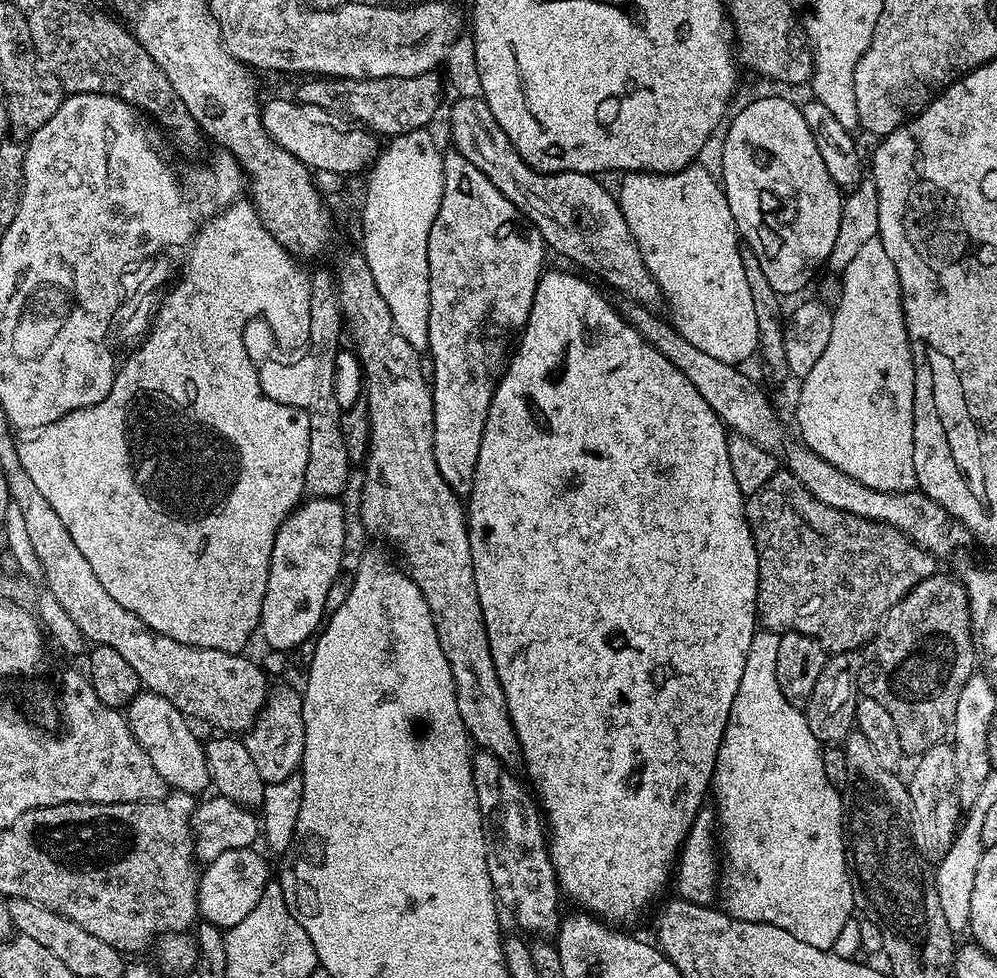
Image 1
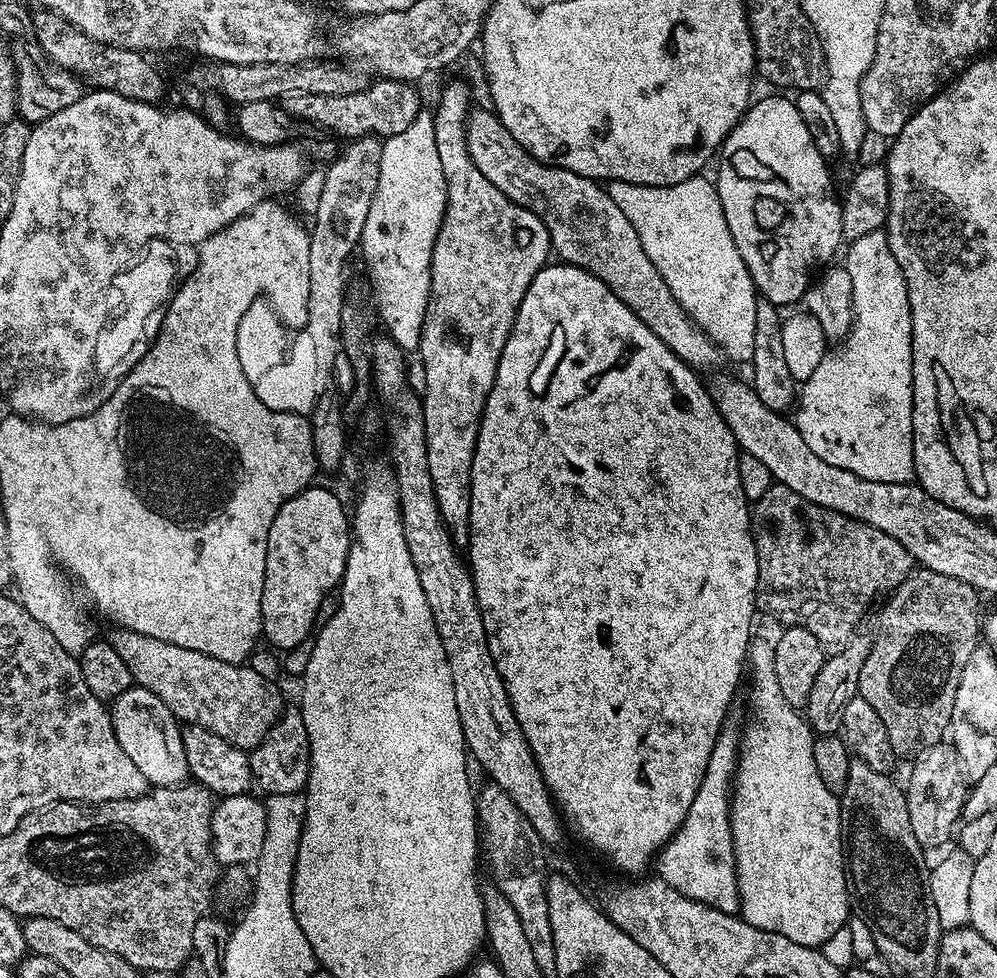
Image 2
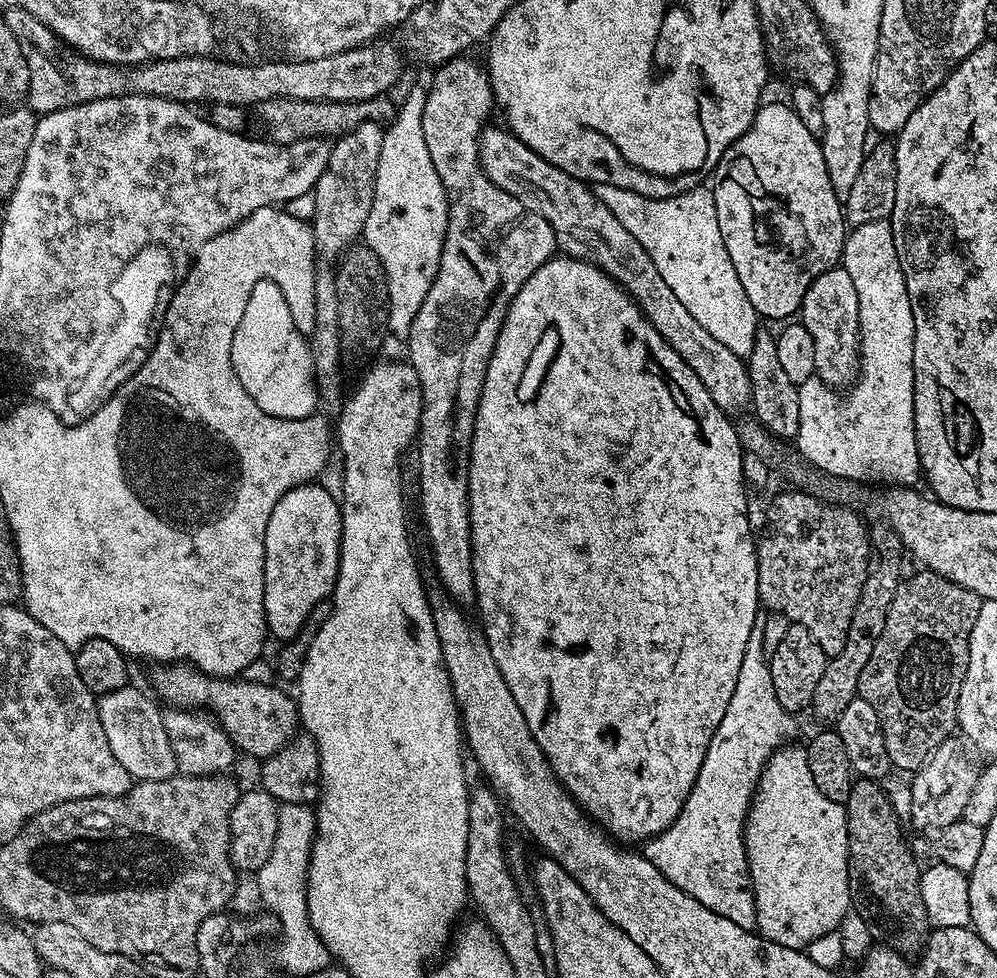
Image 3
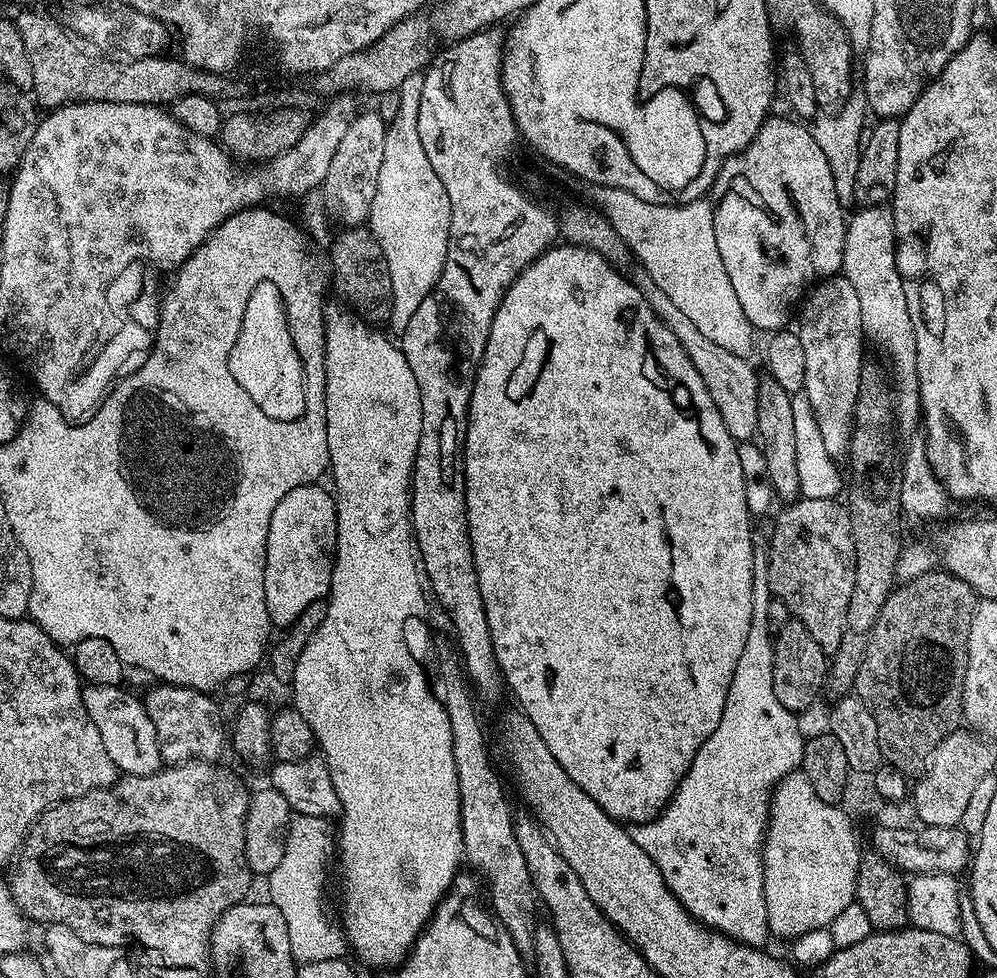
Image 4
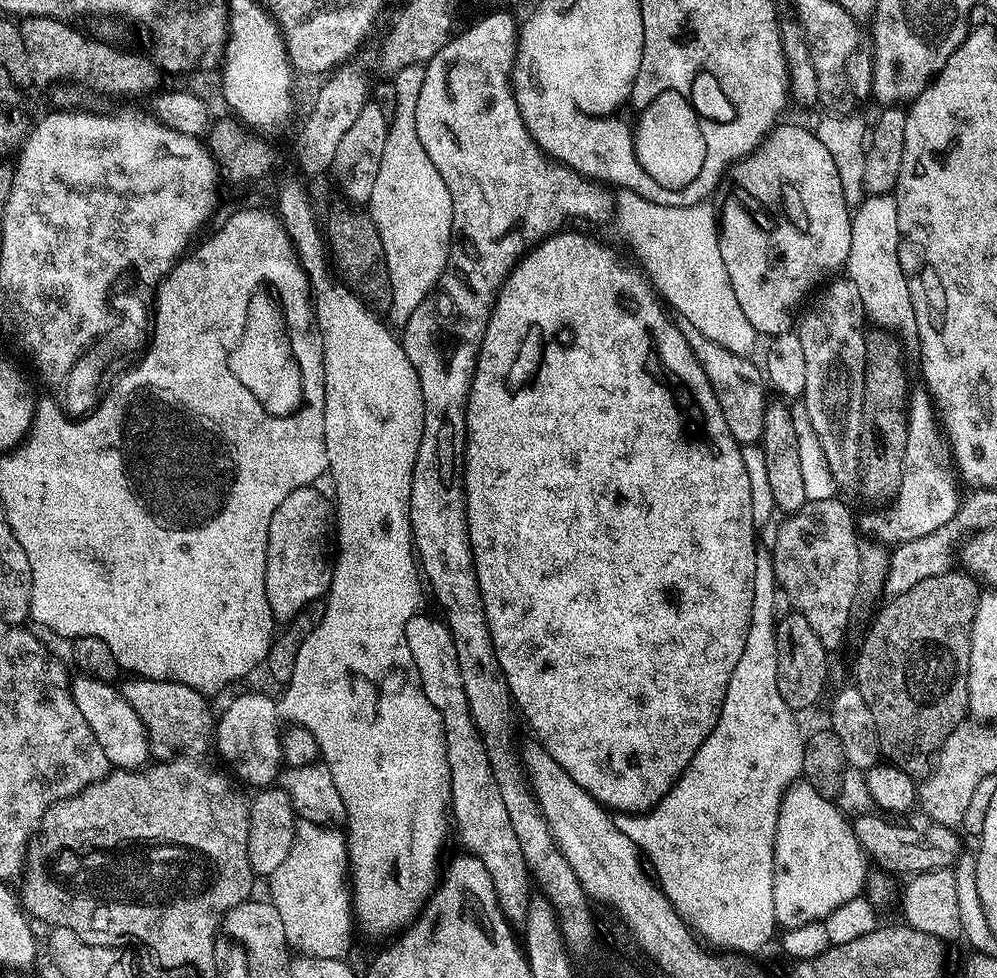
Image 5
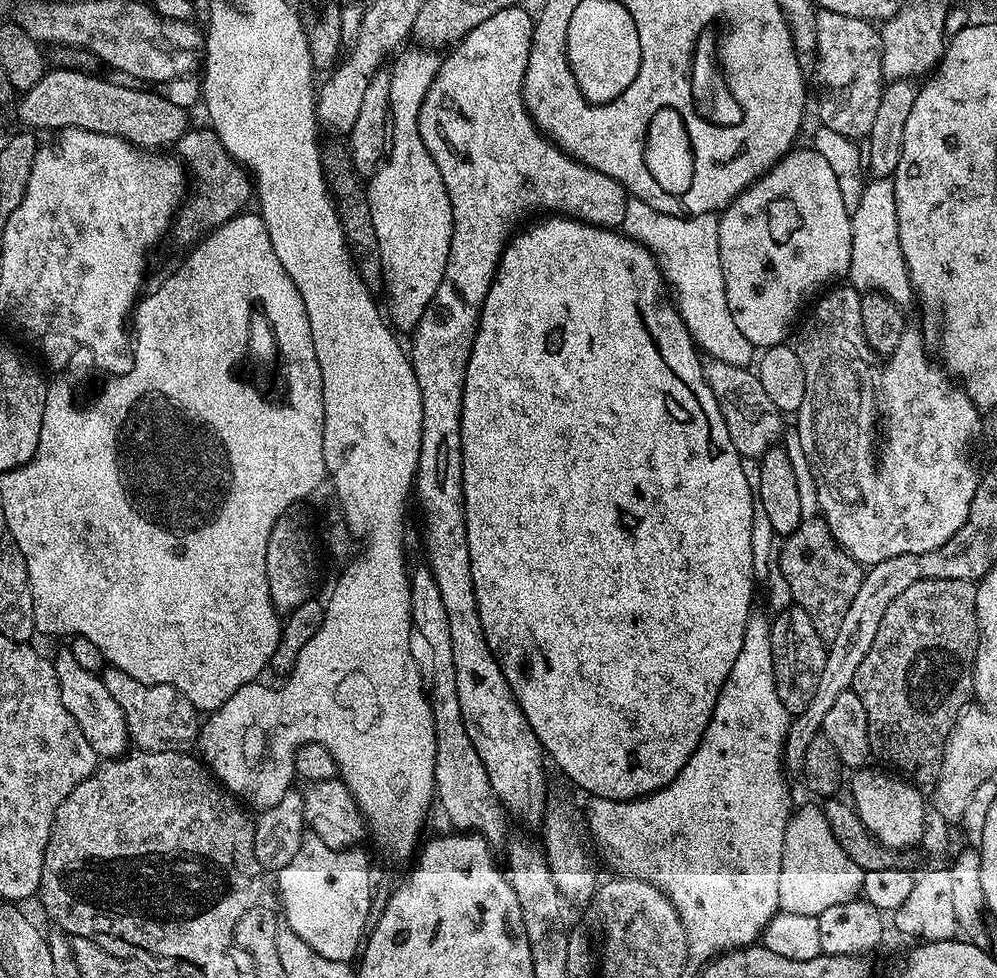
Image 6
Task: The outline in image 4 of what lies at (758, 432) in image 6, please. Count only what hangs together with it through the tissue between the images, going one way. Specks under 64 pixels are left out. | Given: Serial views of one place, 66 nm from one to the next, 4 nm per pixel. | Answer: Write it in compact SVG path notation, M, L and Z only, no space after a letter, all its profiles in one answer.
M647 274L635 277L634 282L644 291L644 296L650 302L654 314L658 314L658 318L674 334L674 338L682 342L682 350L686 350L690 362L694 362L694 370L702 374L702 382L706 382L706 390L710 398L714 398L714 406L718 406L718 414L722 414L726 430L730 430L730 434L738 442L751 441L757 435L759 426L758 390L761 379L752 369L751 362L744 356L734 354L723 346L702 338L698 326L694 326L694 322L690 322L690 318L686 318L686 314L682 314L682 310L678 310L678 306L674 306L670 298L666 298L663 290Z

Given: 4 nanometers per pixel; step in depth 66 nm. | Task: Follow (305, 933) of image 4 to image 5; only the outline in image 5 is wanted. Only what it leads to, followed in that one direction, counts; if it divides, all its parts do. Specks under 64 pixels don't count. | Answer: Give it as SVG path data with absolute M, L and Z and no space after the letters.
M297 819L294 846L270 878L272 905L286 926L289 949L314 958L345 959L352 948L354 892L350 887L348 841L339 831Z

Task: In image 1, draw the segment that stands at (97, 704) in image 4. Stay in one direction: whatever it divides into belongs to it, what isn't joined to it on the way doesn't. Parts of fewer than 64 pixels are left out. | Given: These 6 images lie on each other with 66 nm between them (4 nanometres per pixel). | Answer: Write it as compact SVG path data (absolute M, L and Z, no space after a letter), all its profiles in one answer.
M141 690L128 703L126 719L134 738L140 743L142 750L146 750L154 770L162 774L169 789L200 794L204 787L209 787L210 777L204 744L192 733L193 725L169 700L153 692Z

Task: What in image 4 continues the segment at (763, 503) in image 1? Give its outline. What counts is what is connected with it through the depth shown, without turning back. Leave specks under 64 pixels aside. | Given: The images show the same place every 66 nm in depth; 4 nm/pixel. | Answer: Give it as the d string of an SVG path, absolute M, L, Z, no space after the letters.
M799 498L784 509L772 528L772 545L766 553L772 594L810 630L825 654L831 654L842 646L846 610L850 610L850 594L854 594L856 551L851 520L845 505L835 499Z

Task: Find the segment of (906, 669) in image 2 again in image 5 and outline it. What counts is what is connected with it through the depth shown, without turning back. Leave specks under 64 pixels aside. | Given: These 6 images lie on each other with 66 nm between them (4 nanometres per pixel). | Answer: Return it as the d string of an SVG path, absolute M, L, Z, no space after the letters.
M953 570L925 578L906 593L887 601L888 605L877 614L865 634L860 653L856 656L854 686L862 694L862 698L866 698L870 714L874 714L880 755L887 763L901 768L917 782L922 782L932 773L932 765L946 738L950 738L950 734L969 715L970 646L976 607L981 595L981 585L964 570Z

